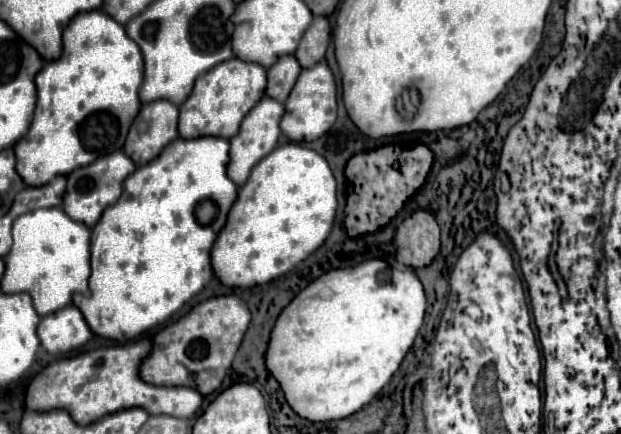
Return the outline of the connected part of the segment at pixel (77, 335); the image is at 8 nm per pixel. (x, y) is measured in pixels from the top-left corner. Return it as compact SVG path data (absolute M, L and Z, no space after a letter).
M68 305L56 313L42 317L38 333L40 345L54 355L68 353L84 345L92 337L92 331L88 329L80 309L76 309L74 305Z

